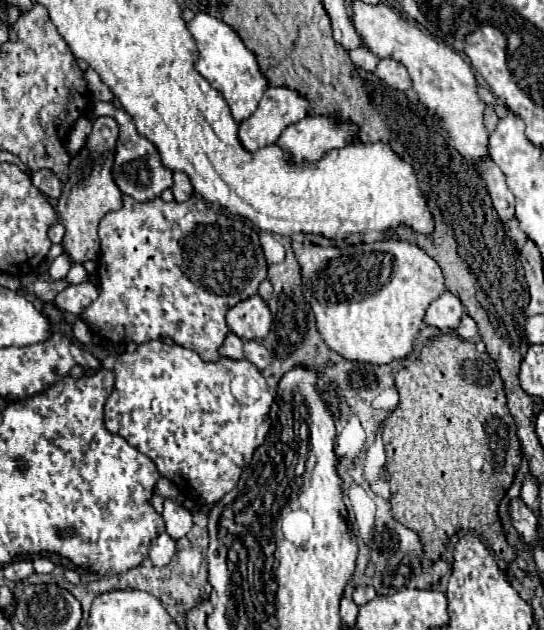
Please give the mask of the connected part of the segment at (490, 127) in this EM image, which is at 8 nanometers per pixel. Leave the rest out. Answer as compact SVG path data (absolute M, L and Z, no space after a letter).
M486 104L486 112L484 112L484 124L486 124L488 134L492 134L492 132L496 130L498 116L496 116L496 112L494 112L494 106L492 106L492 104Z

